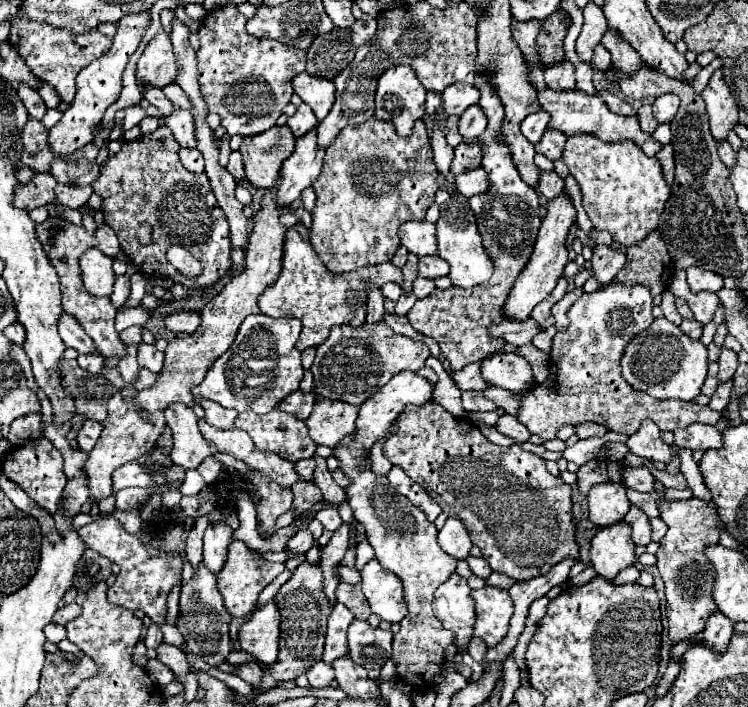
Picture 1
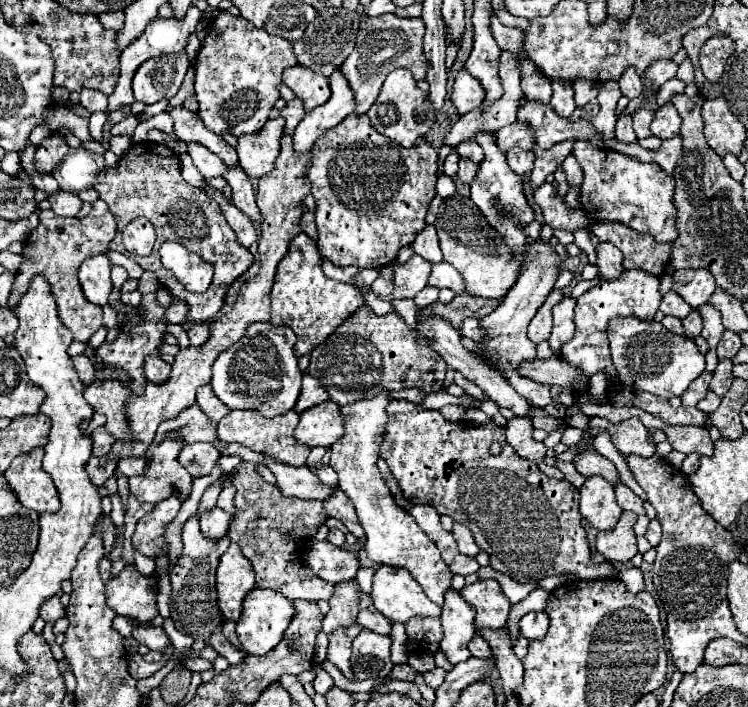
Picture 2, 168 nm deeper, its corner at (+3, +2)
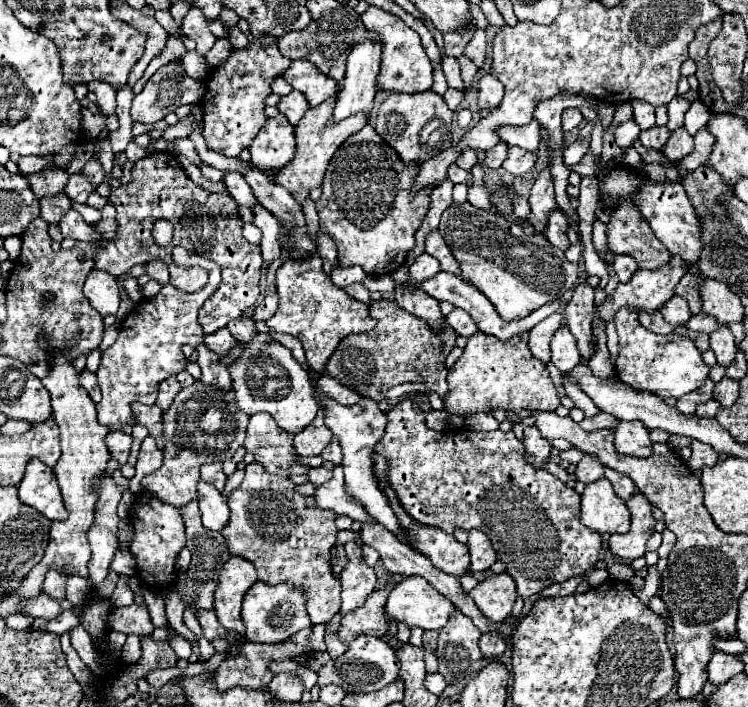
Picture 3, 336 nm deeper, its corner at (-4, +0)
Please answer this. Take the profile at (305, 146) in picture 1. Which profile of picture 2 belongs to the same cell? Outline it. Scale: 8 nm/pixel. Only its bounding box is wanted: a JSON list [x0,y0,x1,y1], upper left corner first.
[294,68,356,154]

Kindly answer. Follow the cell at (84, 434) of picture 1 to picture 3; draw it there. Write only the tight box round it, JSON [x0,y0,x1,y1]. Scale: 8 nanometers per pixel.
[107,432,133,464]

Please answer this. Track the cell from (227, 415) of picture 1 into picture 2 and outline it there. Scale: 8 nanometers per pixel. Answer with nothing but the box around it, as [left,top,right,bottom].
[196,384,230,422]

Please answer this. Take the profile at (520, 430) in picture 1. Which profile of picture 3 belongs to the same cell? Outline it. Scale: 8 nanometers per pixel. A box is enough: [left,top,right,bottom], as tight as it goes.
[523,426,571,482]

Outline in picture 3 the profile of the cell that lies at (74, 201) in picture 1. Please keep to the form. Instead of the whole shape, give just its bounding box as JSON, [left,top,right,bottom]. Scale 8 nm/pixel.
[59,208,97,242]

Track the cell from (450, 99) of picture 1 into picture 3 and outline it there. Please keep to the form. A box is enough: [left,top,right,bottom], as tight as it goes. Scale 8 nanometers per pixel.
[477,74,503,110]

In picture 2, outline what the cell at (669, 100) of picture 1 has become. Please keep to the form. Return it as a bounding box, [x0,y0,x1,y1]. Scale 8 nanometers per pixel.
[650,104,682,140]

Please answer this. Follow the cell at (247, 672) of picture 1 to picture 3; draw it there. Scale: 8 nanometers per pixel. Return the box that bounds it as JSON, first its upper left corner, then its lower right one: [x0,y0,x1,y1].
[199,610,229,642]

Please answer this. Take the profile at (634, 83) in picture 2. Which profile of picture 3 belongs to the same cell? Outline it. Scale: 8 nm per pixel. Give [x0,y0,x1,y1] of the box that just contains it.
[631,102,655,130]

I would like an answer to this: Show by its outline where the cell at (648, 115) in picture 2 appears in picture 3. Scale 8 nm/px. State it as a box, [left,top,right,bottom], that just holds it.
[639,126,669,150]

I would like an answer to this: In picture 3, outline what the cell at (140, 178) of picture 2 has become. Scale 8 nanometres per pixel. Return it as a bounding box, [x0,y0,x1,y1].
[95,152,263,334]

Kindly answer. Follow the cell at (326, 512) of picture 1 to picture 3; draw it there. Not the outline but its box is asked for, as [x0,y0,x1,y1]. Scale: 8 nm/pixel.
[339,540,377,616]

